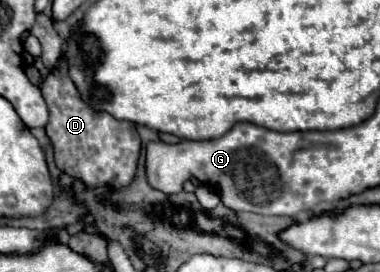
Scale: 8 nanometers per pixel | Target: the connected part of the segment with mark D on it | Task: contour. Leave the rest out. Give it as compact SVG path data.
M65 61L45 77L41 91L49 107L49 123L45 131L53 143L57 167L89 187L127 185L135 175L141 151L141 139L135 125L131 121L119 121L105 111L91 111L91 107L79 99L79 91L75 91L75 85L67 75Z

